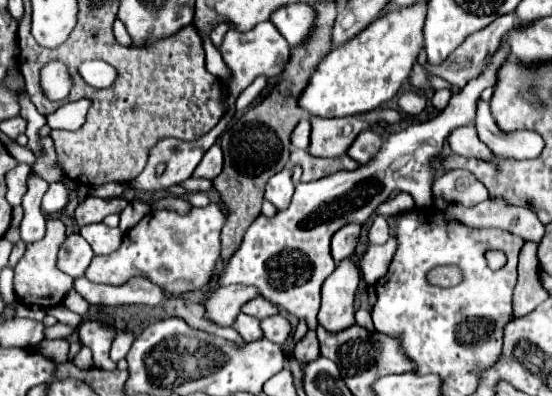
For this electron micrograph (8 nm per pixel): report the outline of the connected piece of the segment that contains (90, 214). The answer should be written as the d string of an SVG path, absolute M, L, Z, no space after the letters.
M88 195L84 201L78 203L76 207L76 221L78 225L88 225L88 223L100 223L106 215L110 213L120 213L128 205L126 199L122 197L110 197L110 199L100 199Z

